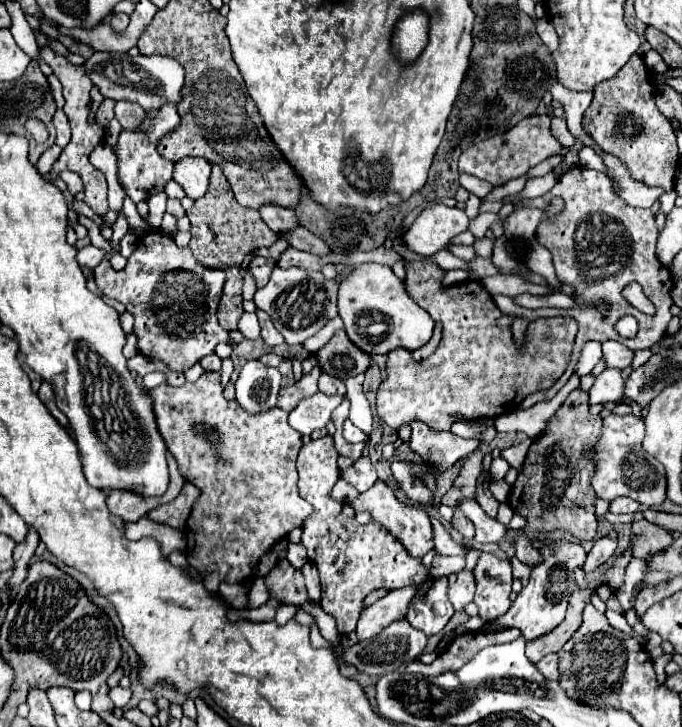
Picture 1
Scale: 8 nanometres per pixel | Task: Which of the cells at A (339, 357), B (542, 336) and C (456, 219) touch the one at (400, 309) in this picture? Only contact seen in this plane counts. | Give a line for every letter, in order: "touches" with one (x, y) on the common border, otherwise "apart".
A: touches (355, 344)
B: touches (417, 302)
C: apart

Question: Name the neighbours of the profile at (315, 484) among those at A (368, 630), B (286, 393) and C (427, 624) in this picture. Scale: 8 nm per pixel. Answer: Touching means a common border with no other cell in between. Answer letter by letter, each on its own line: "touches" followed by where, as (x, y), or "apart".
A: touches (401, 588)
B: apart
C: touches (429, 588)

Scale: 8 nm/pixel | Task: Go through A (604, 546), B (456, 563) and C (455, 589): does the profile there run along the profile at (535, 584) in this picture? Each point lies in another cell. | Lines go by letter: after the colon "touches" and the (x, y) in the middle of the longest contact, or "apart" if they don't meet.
A: touches (585, 560)
B: apart
C: apart

